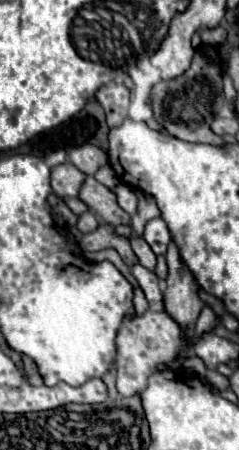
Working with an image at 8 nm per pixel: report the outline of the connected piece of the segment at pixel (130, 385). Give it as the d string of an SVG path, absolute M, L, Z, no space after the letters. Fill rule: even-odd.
M156 277L156 289L142 289L142 291L150 303L150 309L142 317L126 319L118 337L116 337L116 343L118 343L118 361L116 361L118 363L118 381L116 381L116 387L122 397L142 393L150 373L154 373L160 365L170 363L182 347L180 327L164 311L162 293L158 287L158 277Z

